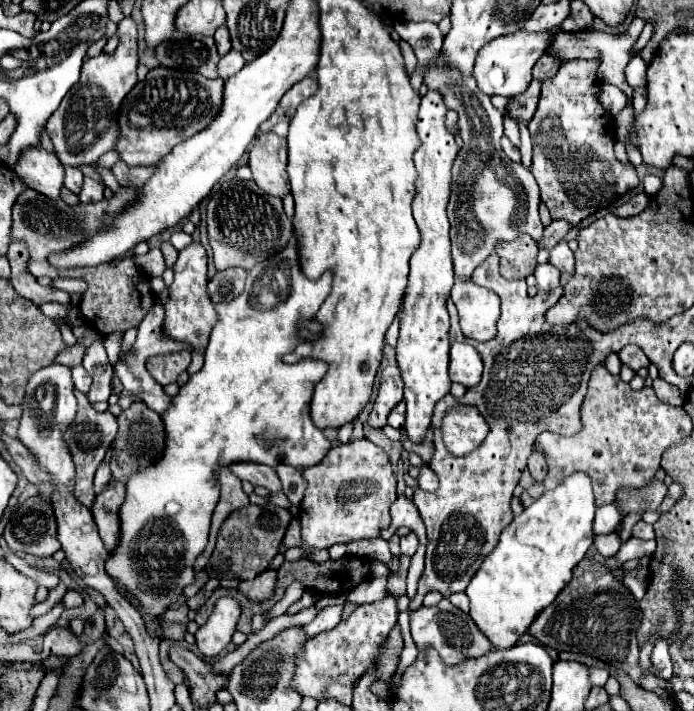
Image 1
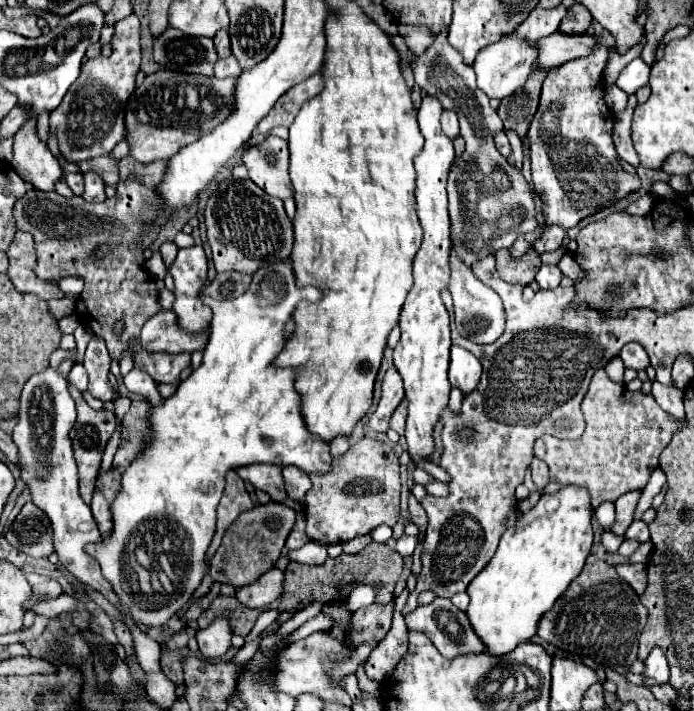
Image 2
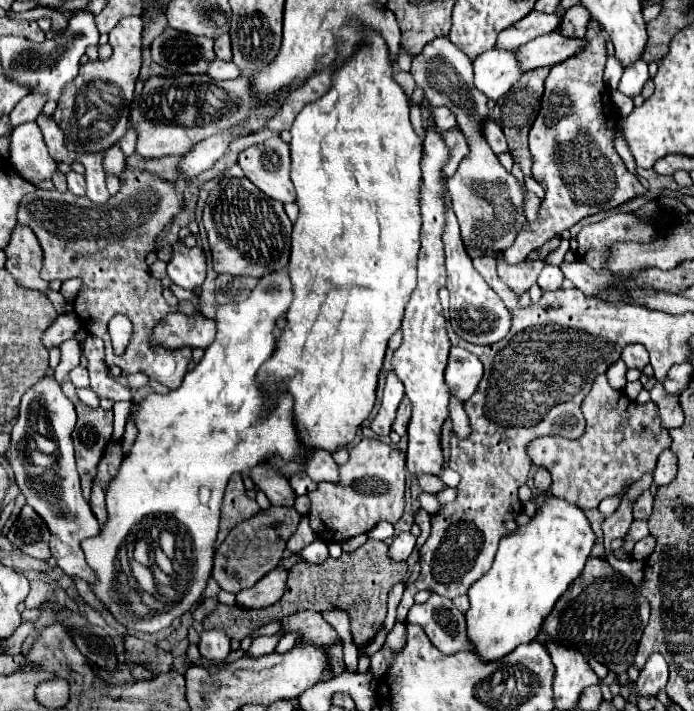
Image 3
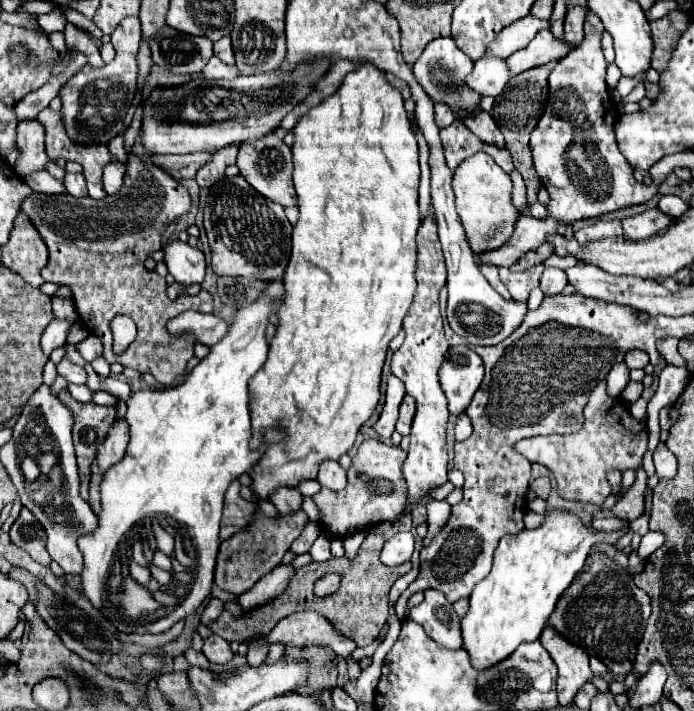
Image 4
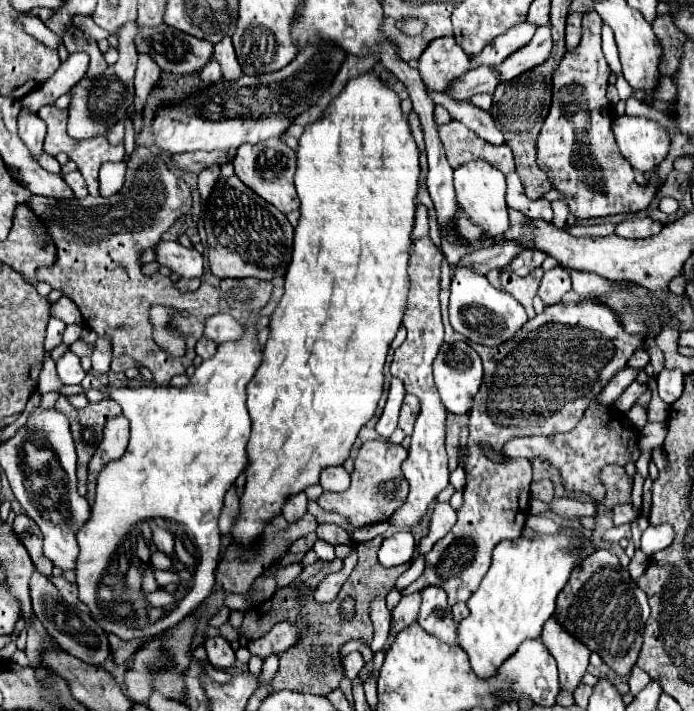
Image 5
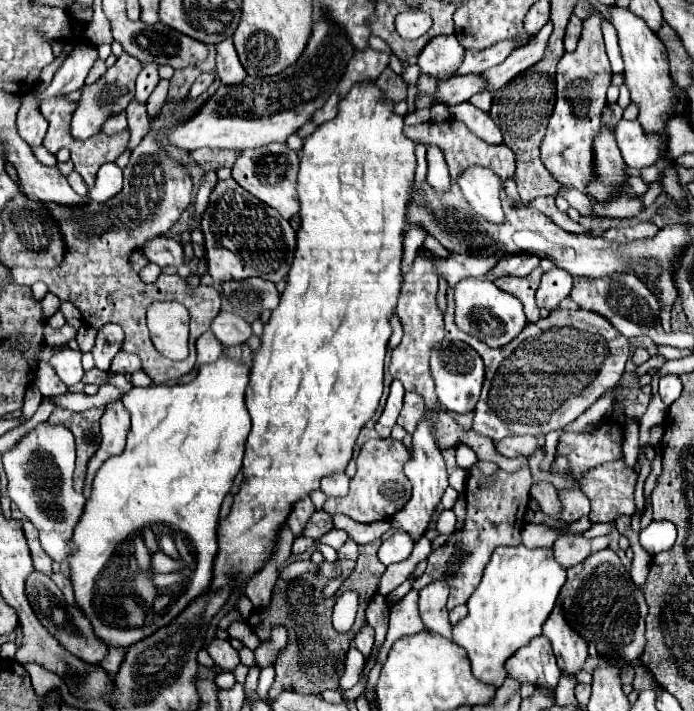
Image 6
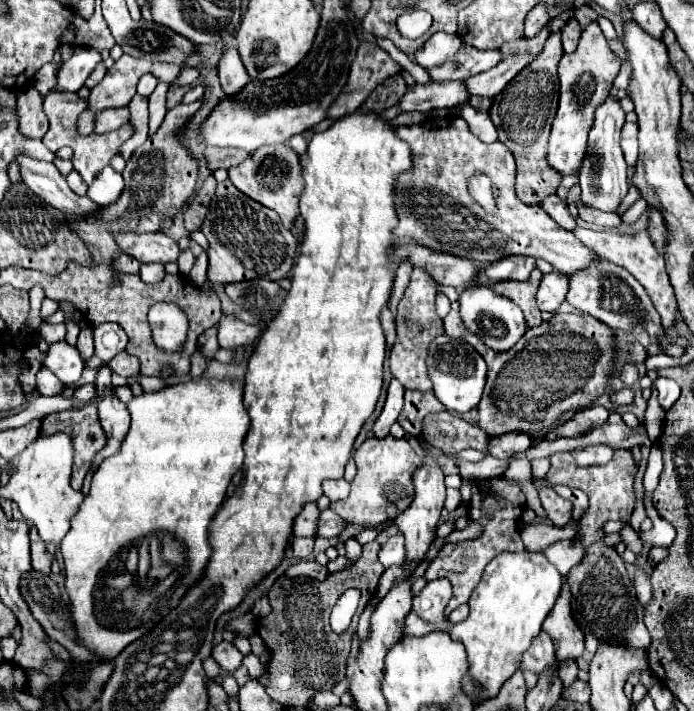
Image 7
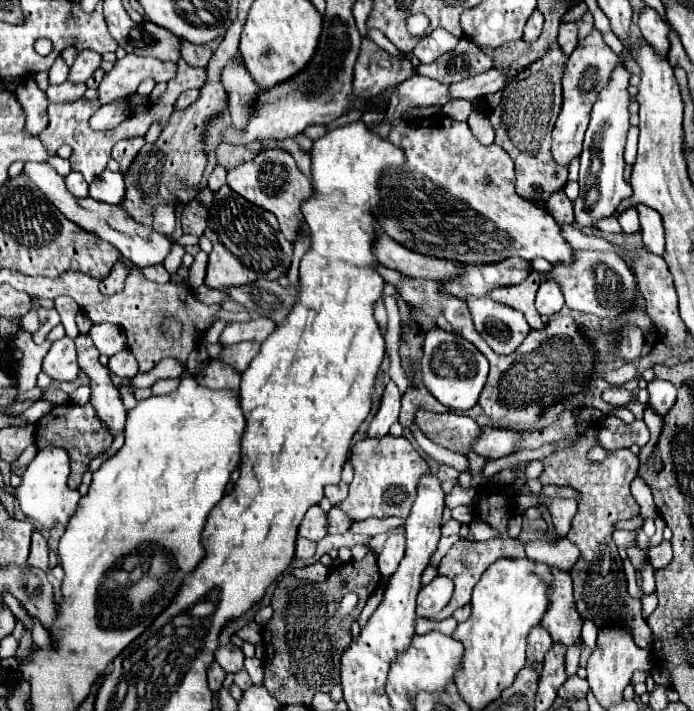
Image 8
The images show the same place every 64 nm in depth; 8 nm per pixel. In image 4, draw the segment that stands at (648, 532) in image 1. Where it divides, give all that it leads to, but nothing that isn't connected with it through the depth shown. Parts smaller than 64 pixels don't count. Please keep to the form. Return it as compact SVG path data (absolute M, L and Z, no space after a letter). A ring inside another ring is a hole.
M644 514L636 520L631 521L628 530L636 532L640 536L644 536L649 531L649 516Z

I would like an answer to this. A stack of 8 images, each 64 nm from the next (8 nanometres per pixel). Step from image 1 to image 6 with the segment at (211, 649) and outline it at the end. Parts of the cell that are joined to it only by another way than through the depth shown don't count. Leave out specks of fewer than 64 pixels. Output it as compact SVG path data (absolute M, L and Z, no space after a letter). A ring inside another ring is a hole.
M216 638L216 640L212 640L212 642L208 644L206 650L208 650L208 654L210 654L212 660L214 660L214 664L216 664L220 670L232 672L232 670L240 664L238 650L234 650L228 640Z

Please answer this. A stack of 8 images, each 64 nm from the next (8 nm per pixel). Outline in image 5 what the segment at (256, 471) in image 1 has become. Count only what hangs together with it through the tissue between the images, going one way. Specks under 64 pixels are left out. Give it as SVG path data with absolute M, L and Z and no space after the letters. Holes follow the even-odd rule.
M300 492L300 494L296 494L296 496L292 496L292 498L286 500L282 514L292 524L292 522L300 520L306 512L308 512L308 498L306 498L304 492Z

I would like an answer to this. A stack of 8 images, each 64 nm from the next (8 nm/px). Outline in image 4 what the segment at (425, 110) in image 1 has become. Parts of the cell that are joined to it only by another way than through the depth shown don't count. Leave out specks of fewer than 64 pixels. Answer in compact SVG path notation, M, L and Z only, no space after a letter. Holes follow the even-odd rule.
M428 214L424 224L418 228L416 236L416 294L412 300L412 306L404 318L404 330L406 340L404 344L392 354L392 374L400 378L406 386L406 392L416 400L416 416L412 422L410 432L410 450L408 458L402 464L402 474L408 484L408 502L404 506L404 512L396 516L394 522L402 520L420 500L424 500L434 488L448 482L448 452L446 452L446 420L450 416L448 404L444 400L444 394L440 392L440 382L436 376L436 370L440 368L444 360L444 352L450 348L444 330L442 330L442 316L438 308L438 292L446 284L446 264L444 254L440 248L440 242L436 240L436 218Z

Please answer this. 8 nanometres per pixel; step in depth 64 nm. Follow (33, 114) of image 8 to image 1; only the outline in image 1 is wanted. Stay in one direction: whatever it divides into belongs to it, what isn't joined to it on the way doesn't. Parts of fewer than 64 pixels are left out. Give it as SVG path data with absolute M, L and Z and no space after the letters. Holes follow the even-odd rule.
M30 146L20 152L14 172L28 188L48 198L60 198L64 166L54 152L48 152L42 146Z

